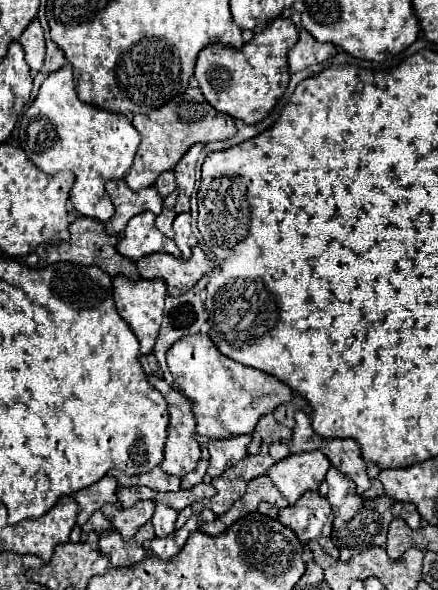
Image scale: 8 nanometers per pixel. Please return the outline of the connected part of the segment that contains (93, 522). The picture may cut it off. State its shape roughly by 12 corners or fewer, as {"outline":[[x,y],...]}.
{"outline":[[95,512],[89,520],[89,530],[105,534],[111,522],[103,512]]}

